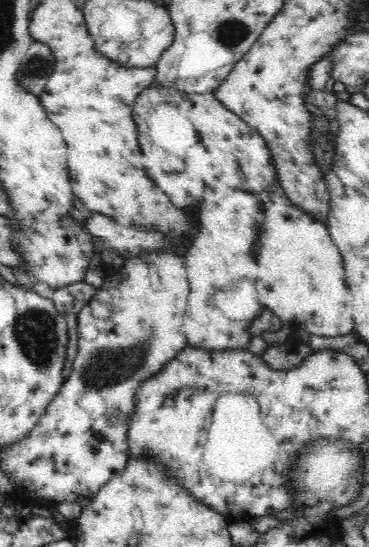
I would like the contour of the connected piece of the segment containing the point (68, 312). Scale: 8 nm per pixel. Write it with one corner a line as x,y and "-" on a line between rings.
75,282
63,288
57,288
51,296
55,308
63,315
68,325
68,350
62,376
71,377
72,367
78,354
78,320
79,310
89,304
96,296
98,288
91,284

